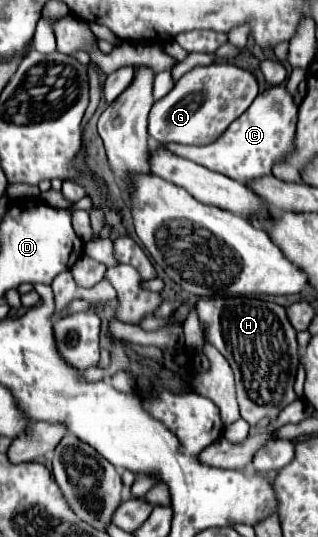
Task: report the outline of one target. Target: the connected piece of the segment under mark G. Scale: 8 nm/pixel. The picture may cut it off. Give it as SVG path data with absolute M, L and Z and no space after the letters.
M230 63L194 67L174 85L174 89L166 97L152 105L148 115L148 133L154 141L160 143L214 143L214 139L218 139L226 131L226 127L250 107L256 95L258 83L250 71L244 71Z

